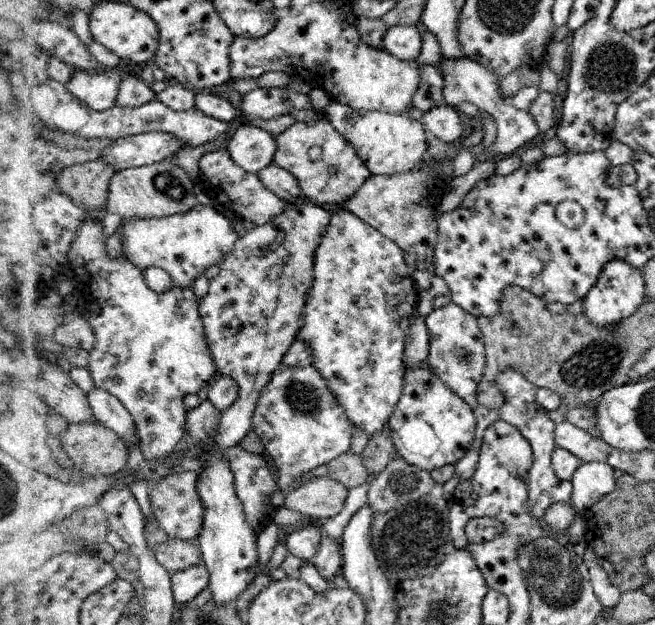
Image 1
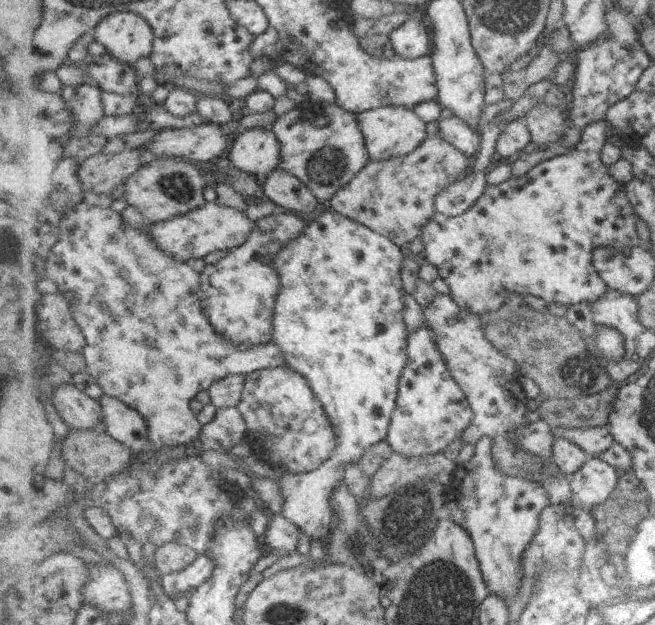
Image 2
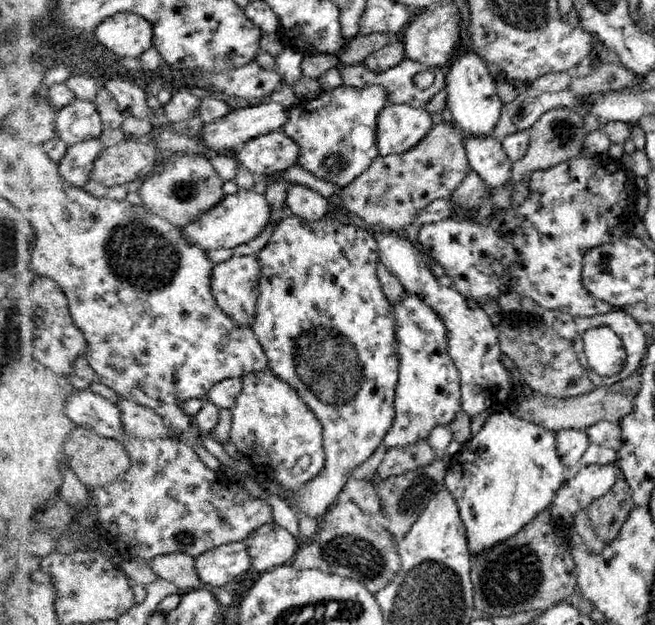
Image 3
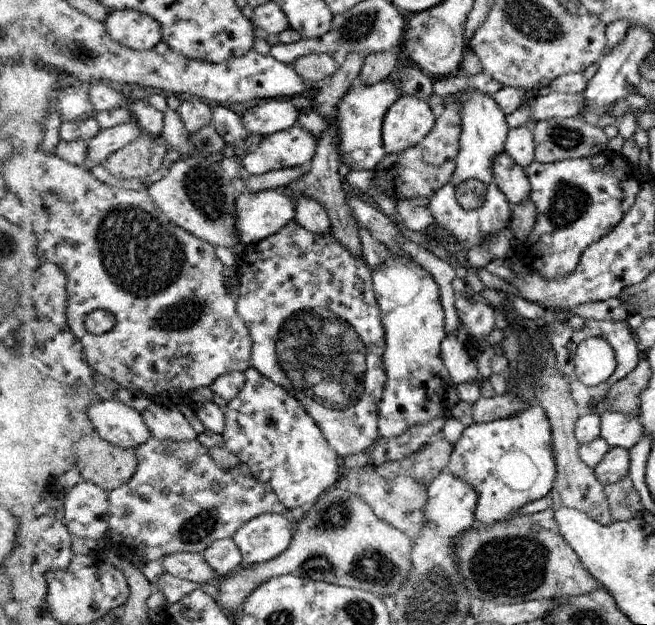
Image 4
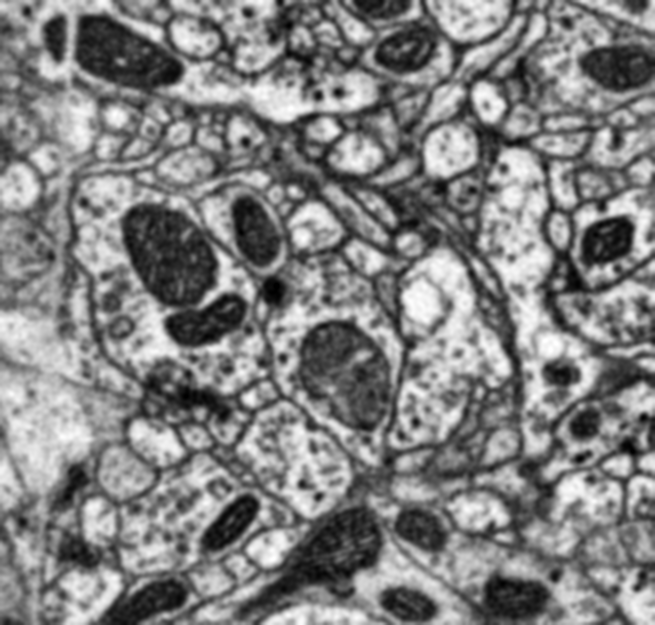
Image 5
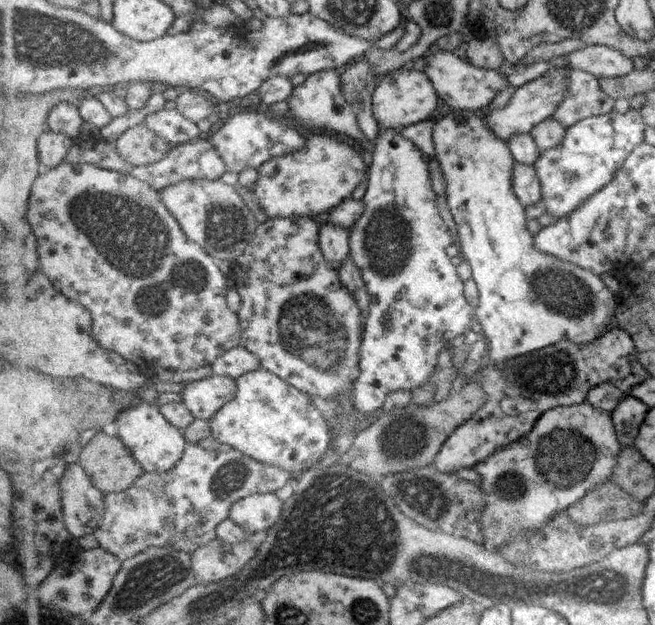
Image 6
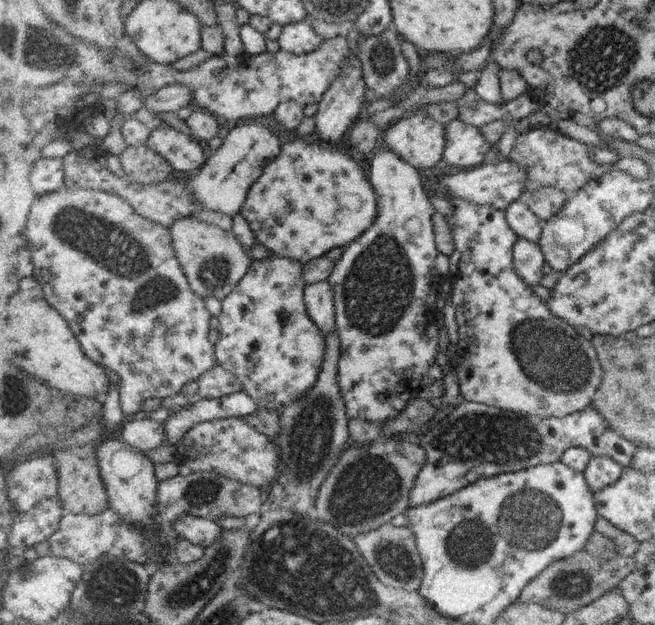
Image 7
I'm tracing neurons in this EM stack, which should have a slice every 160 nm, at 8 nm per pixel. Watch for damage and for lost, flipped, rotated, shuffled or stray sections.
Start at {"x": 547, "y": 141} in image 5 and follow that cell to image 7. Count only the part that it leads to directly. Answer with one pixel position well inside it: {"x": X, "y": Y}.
{"x": 466, "y": 148}

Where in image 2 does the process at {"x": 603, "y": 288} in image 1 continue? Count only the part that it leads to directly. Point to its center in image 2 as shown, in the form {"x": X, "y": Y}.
{"x": 615, "y": 310}

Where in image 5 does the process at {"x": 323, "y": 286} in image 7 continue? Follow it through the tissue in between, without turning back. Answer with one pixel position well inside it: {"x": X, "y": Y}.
{"x": 365, "y": 257}

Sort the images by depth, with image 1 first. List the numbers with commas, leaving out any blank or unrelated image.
1, 2, 3, 4, 5, 6, 7

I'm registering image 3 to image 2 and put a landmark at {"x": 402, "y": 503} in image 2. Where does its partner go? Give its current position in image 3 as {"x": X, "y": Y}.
{"x": 402, "y": 508}

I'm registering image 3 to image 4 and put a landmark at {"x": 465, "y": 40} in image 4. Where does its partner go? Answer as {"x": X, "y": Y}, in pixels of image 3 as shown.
{"x": 472, "y": 39}

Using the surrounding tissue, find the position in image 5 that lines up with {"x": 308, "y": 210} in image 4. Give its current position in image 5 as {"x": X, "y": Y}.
{"x": 341, "y": 231}

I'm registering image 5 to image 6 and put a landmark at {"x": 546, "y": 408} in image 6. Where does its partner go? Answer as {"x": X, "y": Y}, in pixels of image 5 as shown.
{"x": 567, "y": 468}

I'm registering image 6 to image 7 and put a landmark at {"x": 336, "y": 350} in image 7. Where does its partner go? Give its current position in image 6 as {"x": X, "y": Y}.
{"x": 356, "y": 308}

